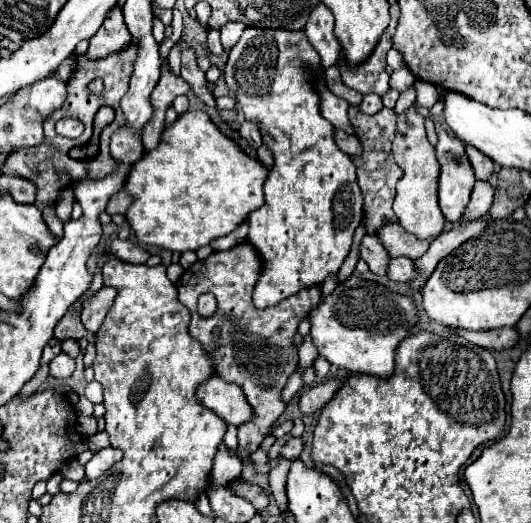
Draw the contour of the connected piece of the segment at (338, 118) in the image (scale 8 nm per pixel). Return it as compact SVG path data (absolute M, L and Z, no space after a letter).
M320 77L318 79L318 91L322 93L322 103L320 103L320 113L336 127L336 129L342 129L344 133L352 133L354 135L354 129L350 125L350 119L348 119L348 103L332 93L328 93L326 85L324 85L324 79Z

